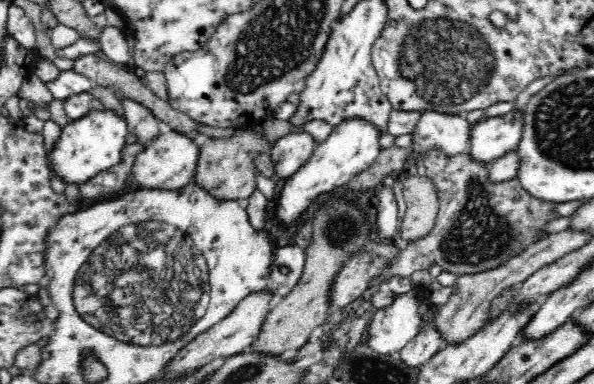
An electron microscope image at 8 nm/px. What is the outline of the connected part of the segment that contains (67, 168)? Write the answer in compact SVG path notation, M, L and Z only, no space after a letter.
M106 107L92 109L82 118L70 120L61 131L54 151L48 156L50 170L66 183L79 184L120 163L127 146L126 138L130 134L125 117Z

